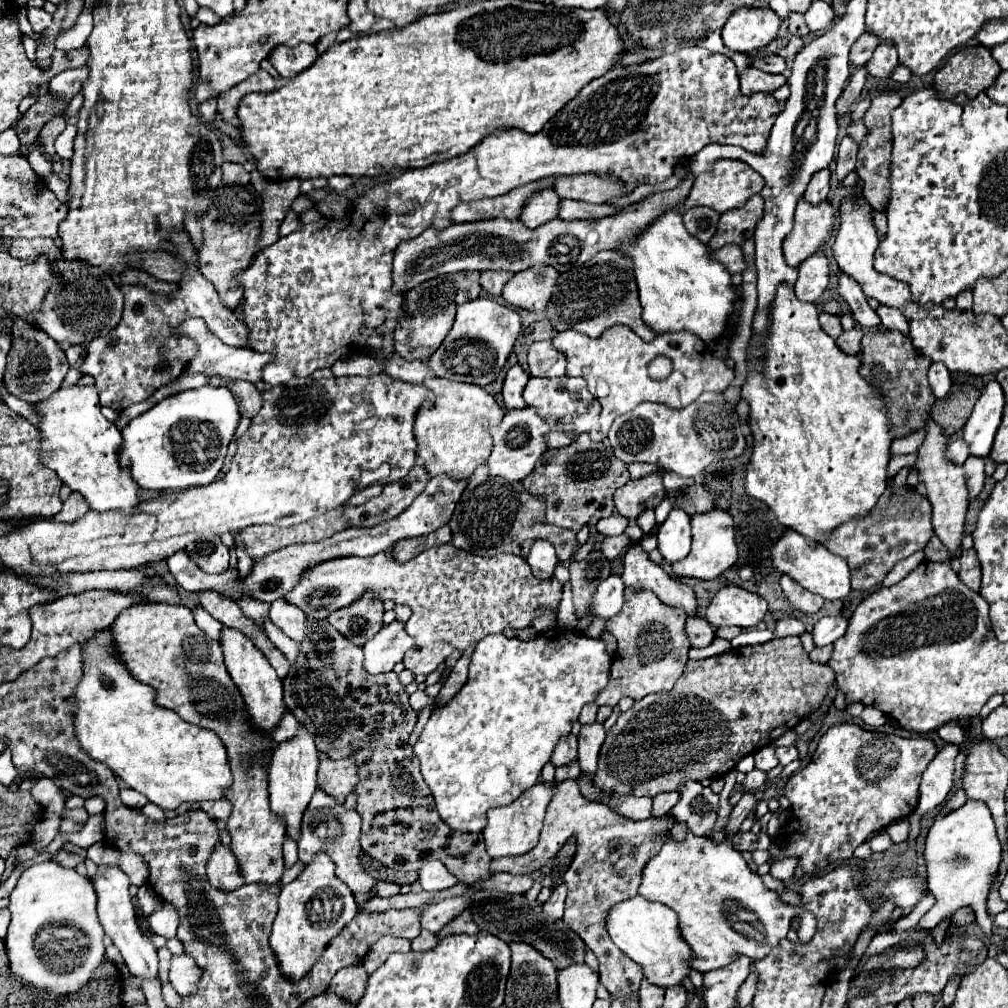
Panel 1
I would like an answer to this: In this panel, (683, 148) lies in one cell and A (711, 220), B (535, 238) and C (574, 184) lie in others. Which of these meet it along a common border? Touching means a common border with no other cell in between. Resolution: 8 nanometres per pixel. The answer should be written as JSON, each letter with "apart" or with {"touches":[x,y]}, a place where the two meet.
{"A":"apart","B":{"touches":[399,243]},"C":{"touches":[597,176]}}

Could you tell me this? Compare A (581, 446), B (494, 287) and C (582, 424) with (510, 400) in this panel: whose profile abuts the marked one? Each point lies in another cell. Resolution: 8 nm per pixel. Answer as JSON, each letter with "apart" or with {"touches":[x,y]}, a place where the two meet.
{"A":"apart","B":"apart","C":{"touches":[523,391]}}

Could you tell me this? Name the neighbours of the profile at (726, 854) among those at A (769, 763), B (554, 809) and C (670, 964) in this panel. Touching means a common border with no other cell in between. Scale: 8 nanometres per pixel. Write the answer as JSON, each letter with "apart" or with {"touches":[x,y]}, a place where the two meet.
{"A":"apart","B":{"touches":[648,860]},"C":{"touches":[678,925]}}

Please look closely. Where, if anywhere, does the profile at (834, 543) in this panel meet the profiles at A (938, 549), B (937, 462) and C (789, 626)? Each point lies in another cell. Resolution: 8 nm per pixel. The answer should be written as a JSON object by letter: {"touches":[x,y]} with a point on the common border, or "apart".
{"A":{"touches":[927,542]},"B":{"touches":[931,514]},"C":"apart"}

